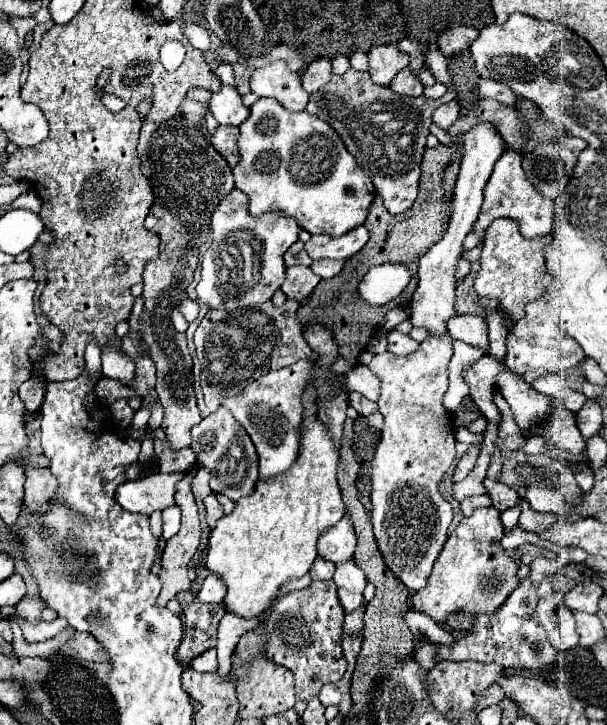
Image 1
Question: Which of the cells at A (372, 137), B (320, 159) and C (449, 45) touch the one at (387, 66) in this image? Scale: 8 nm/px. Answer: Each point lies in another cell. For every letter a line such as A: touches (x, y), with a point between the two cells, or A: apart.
A: touches (375, 82)
B: apart
C: apart

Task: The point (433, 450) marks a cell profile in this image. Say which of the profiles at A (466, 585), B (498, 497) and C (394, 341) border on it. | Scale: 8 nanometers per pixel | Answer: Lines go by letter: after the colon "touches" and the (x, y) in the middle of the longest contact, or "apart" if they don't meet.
A: touches (433, 565)
B: apart
C: touches (403, 355)

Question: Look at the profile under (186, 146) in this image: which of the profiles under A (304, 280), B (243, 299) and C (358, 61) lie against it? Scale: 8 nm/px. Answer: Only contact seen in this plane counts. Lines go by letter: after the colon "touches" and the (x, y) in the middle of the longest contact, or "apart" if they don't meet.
A: apart
B: touches (215, 205)
C: apart

